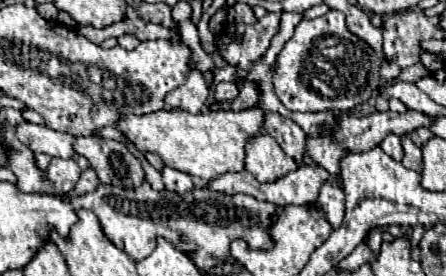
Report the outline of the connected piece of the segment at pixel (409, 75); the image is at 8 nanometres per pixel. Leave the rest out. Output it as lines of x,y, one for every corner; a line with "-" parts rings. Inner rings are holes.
418,64
418,66
408,66
406,70
402,70
402,74
398,76
398,80
394,80
394,82
418,82
420,78
424,78
428,72
426,72
426,68
422,66
422,64

